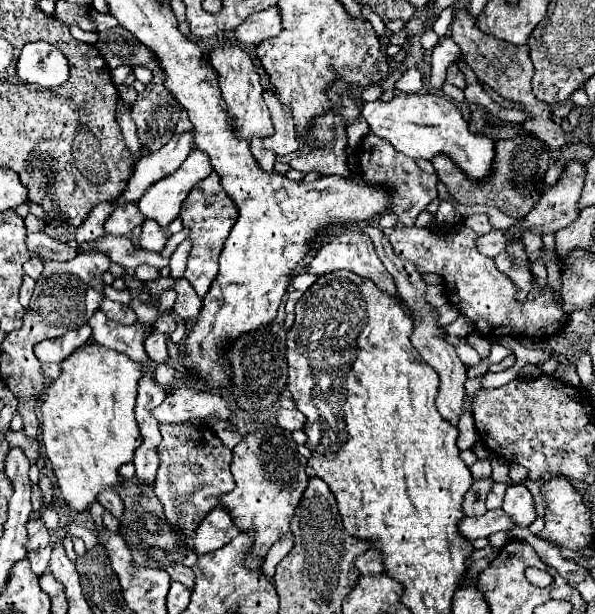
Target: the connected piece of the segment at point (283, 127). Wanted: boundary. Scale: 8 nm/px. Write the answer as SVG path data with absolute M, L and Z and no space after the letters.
M267 91L263 97L265 97L265 103L269 107L271 121L275 125L275 133L269 139L263 139L265 149L273 151L277 157L297 151L299 141L297 141L297 135L295 135L293 117L289 115L289 107L285 107L271 91Z

